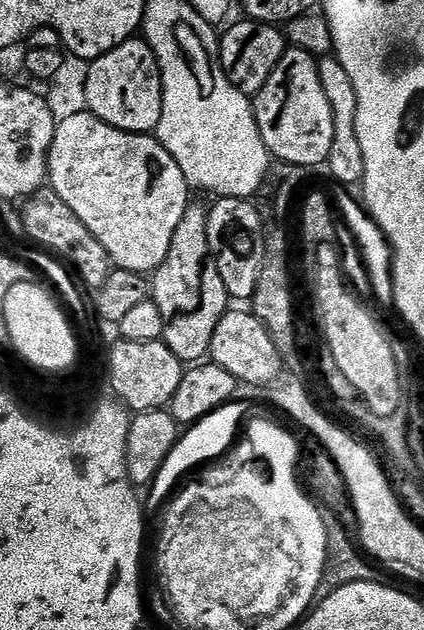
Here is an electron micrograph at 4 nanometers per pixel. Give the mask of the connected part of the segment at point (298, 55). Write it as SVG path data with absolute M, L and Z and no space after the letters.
M288 47L259 93L253 97L257 130L276 161L311 170L326 165L333 150L333 106L321 86L319 60L311 52Z

